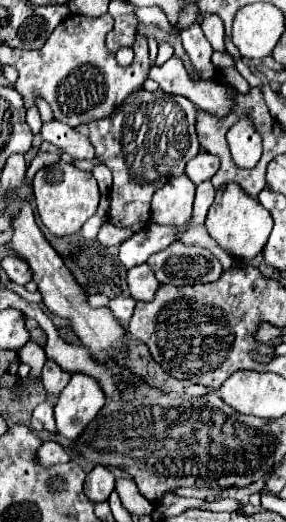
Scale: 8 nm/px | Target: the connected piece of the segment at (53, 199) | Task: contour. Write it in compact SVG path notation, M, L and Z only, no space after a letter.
M58 161L40 169L32 179L32 187L34 187L40 219L48 227L48 231L54 233L56 237L78 233L80 227L96 213L96 207L100 201L98 183L92 177L92 173L80 171L72 163L64 163L64 161Z

